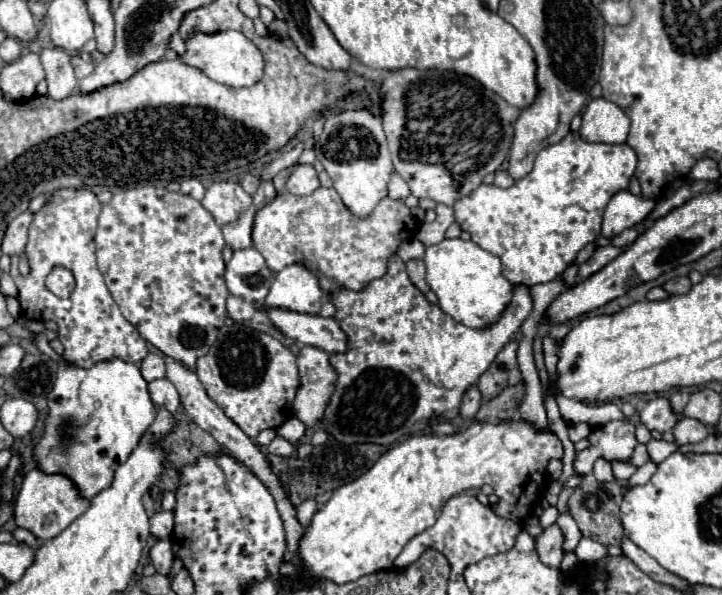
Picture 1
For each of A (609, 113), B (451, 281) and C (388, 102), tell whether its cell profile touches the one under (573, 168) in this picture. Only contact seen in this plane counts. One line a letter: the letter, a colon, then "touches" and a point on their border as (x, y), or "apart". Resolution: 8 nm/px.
A: touches (599, 142)
B: touches (493, 255)
C: touches (468, 193)

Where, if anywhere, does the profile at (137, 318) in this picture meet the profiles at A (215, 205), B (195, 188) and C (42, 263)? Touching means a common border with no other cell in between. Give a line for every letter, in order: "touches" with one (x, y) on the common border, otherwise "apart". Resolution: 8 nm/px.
A: touches (210, 213)
B: touches (191, 196)
C: touches (107, 286)

